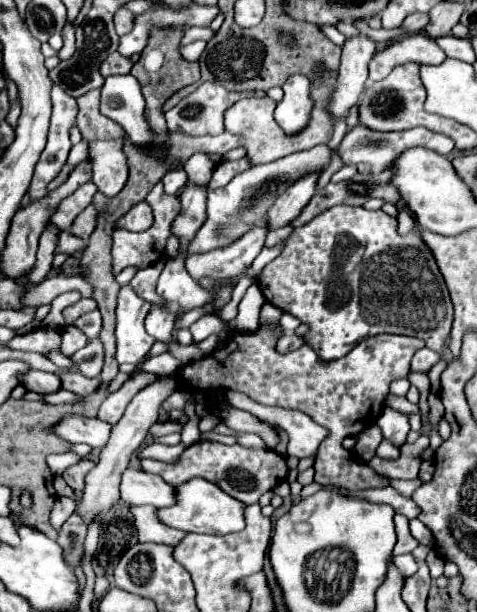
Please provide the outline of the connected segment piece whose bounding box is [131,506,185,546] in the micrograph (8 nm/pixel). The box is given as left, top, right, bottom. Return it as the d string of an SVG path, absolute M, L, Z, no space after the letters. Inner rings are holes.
M131 506L131 510L135 516L139 542L177 546L177 542L181 542L181 538L185 536L183 530L173 530L161 524L155 516L155 506Z

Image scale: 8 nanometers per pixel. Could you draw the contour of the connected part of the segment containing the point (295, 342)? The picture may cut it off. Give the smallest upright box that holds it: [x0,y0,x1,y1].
[277,333,304,354]

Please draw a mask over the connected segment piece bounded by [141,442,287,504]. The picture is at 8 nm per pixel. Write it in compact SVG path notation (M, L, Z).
M195 442L195 444L191 444L183 452L183 458L175 466L143 458L141 468L145 472L159 474L171 486L179 486L181 482L187 482L189 478L201 476L201 478L217 484L223 492L227 492L235 500L245 502L245 504L259 502L259 496L267 490L271 490L287 474L285 458L275 454L273 450L267 450L267 452L265 450L249 450L249 448L243 448L239 444L225 446L225 444L219 444L219 442Z

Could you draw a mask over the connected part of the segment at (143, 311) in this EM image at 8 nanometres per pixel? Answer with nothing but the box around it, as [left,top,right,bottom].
[116,284,155,364]

